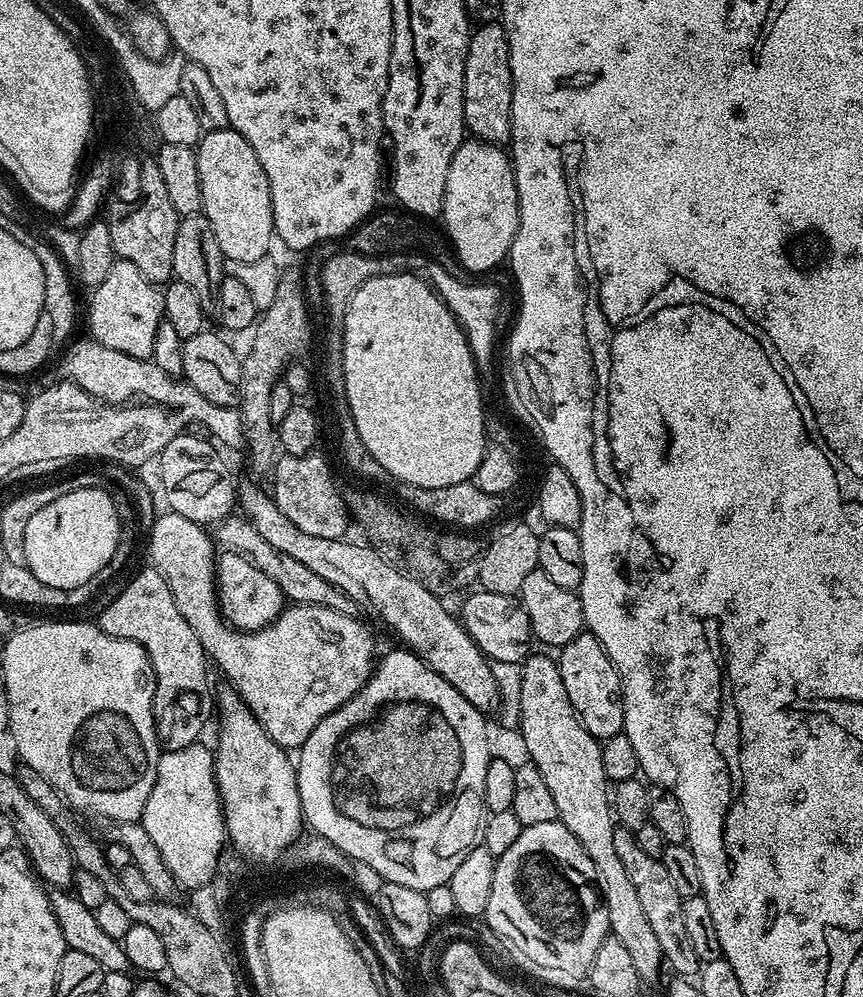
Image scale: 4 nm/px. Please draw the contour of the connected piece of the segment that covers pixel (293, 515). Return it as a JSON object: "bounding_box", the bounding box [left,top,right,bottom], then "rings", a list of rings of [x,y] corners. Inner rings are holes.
{"bounding_box":[270,454,350,539],"rings":[[[317,454],[281,455],[272,468],[274,482],[270,492],[279,510],[294,523],[296,529],[316,538],[343,539],[348,524],[350,528],[348,507],[327,462]]]}

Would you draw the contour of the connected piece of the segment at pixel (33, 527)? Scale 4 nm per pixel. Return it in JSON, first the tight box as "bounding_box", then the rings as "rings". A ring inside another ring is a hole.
{"bounding_box":[24,489,120,590],"rings":[[[78,489],[70,490],[70,494],[62,494],[62,498],[54,498],[54,502],[42,506],[30,522],[26,522],[24,535],[24,553],[26,565],[33,572],[40,583],[70,590],[72,587],[82,586],[89,582],[111,560],[120,540],[119,510],[117,501],[112,501],[113,493],[106,489]]]}

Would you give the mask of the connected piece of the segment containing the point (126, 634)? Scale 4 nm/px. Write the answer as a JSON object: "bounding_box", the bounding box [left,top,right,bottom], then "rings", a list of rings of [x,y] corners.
{"bounding_box":[100,566,214,752],"rings":[[[145,566],[100,612],[102,631],[114,638],[138,642],[152,663],[152,721],[161,749],[173,752],[197,743],[204,732],[208,715],[214,712],[214,692],[208,689],[209,661],[198,634],[190,630],[190,622],[182,618],[182,610],[174,602],[162,574]]]}

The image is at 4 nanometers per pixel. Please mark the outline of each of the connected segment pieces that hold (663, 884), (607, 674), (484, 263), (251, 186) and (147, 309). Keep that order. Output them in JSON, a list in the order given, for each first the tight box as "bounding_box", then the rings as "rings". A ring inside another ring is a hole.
[{"bounding_box":[614,826,702,977],"rings":[[[617,826],[614,830],[614,847],[635,892],[638,893],[642,911],[646,913],[646,919],[654,929],[654,935],[658,937],[658,946],[662,946],[662,954],[667,967],[669,969],[672,967],[677,977],[695,977],[702,967],[702,962],[698,954],[694,954],[694,946],[690,942],[690,937],[686,935],[686,921],[682,914],[685,899],[674,887],[674,881],[667,873],[663,859],[650,858],[650,854],[646,854],[642,846],[638,846],[634,832],[621,826]]]},{"bounding_box":[558,631,624,742],"rings":[[[590,631],[579,632],[559,649],[558,663],[562,682],[566,685],[566,694],[570,698],[570,706],[574,706],[582,726],[586,726],[589,734],[595,740],[603,742],[624,731],[624,703],[620,675],[614,662],[610,662],[602,642],[598,642],[598,638],[594,638]]]},{"bounding_box":[443,139,518,274],"rings":[[[465,139],[450,162],[450,174],[446,174],[443,220],[443,231],[462,266],[482,274],[503,260],[505,263],[518,230],[518,186],[512,157],[503,147]]]},{"bounding_box":[195,126,276,262],"rings":[[[231,126],[205,132],[195,150],[202,186],[202,215],[210,222],[214,238],[218,238],[220,253],[228,262],[258,262],[266,257],[270,238],[276,230],[270,182],[266,170],[262,170],[262,162],[258,162],[258,154],[250,150],[250,142]]]},{"bounding_box":[88,258,164,360],"rings":[[[116,258],[110,267],[110,272],[102,284],[91,289],[92,301],[88,304],[88,328],[91,339],[102,346],[110,346],[110,350],[118,350],[122,354],[130,354],[130,358],[151,360],[154,350],[154,334],[158,334],[158,326],[164,319],[164,293],[151,280],[134,266],[134,262],[126,262]]]}]

